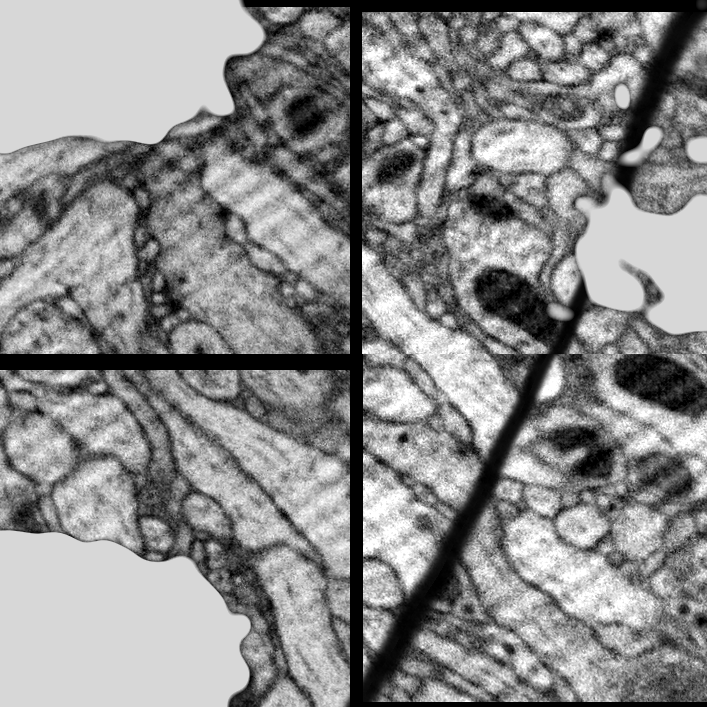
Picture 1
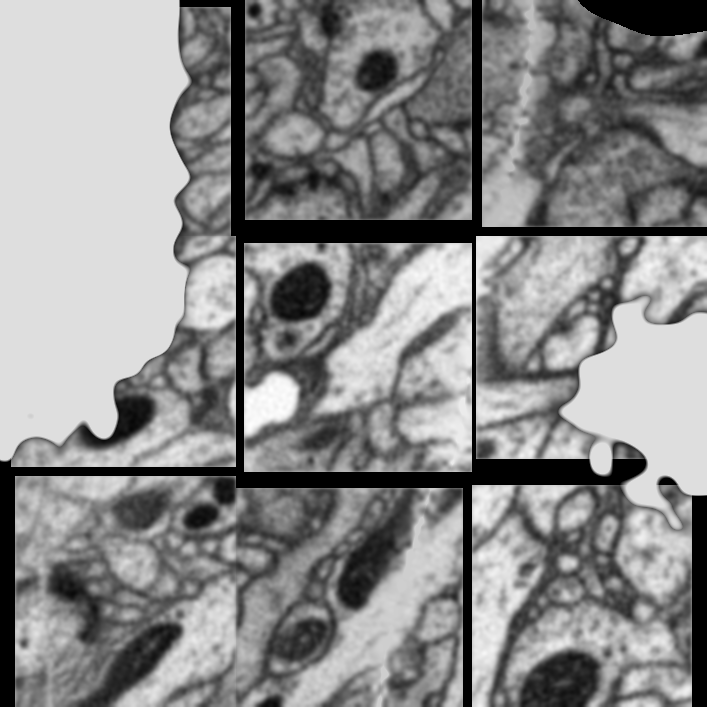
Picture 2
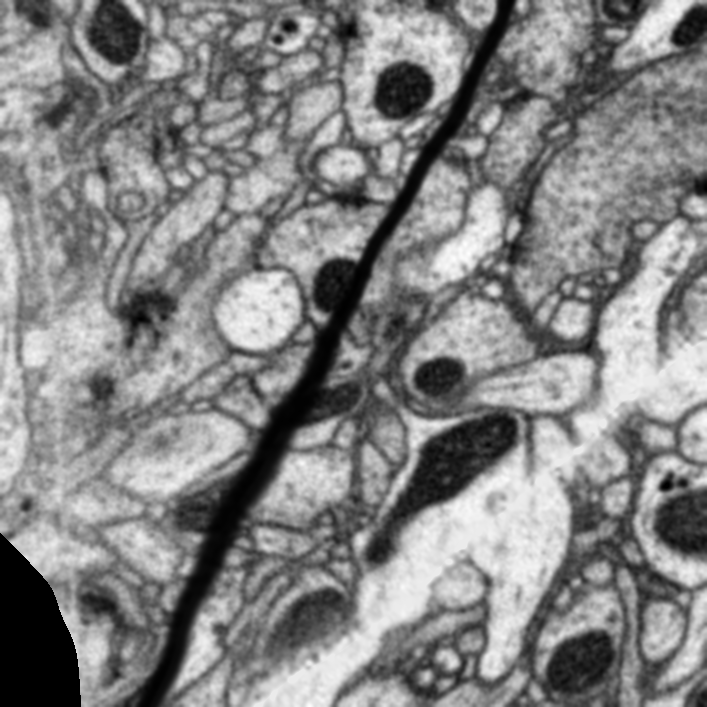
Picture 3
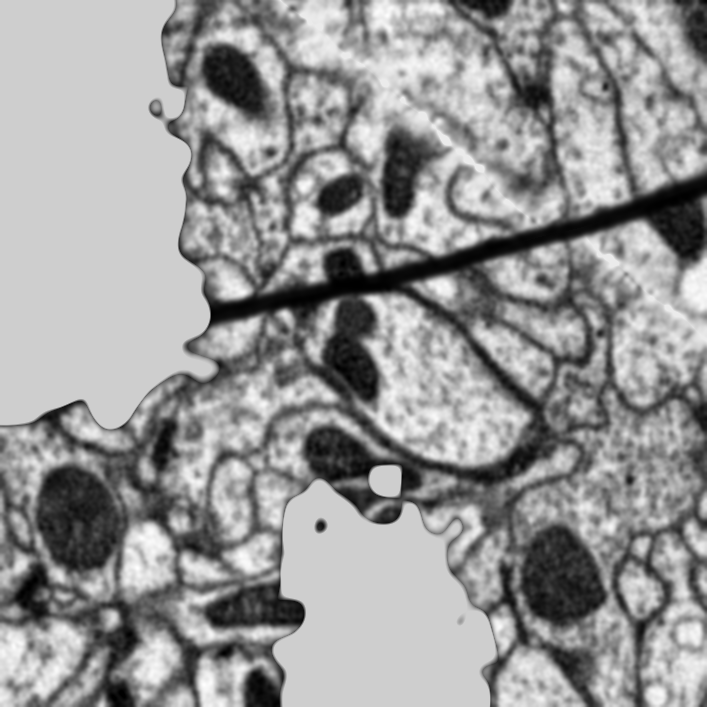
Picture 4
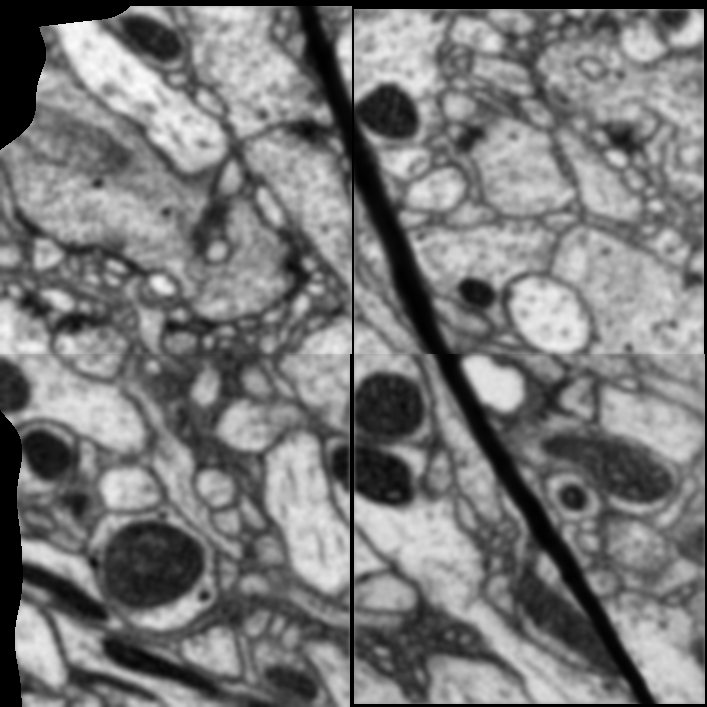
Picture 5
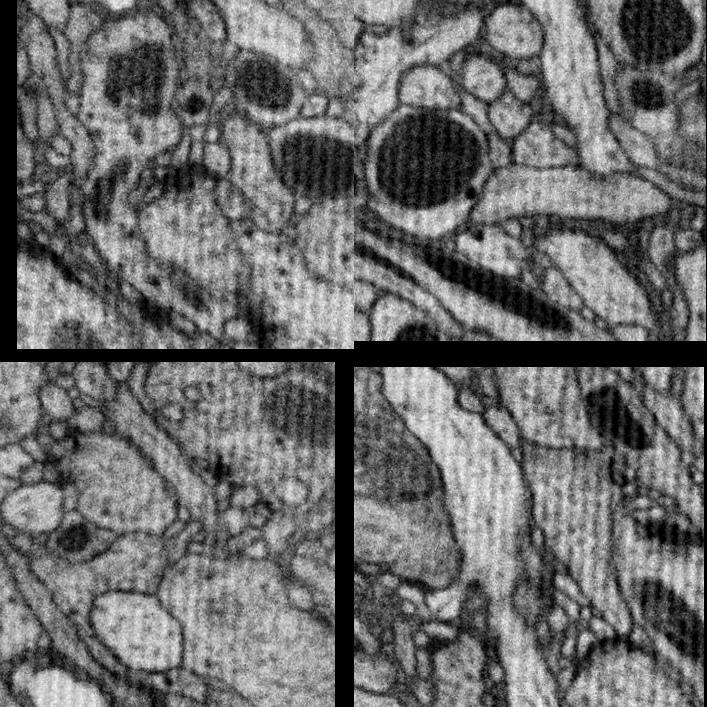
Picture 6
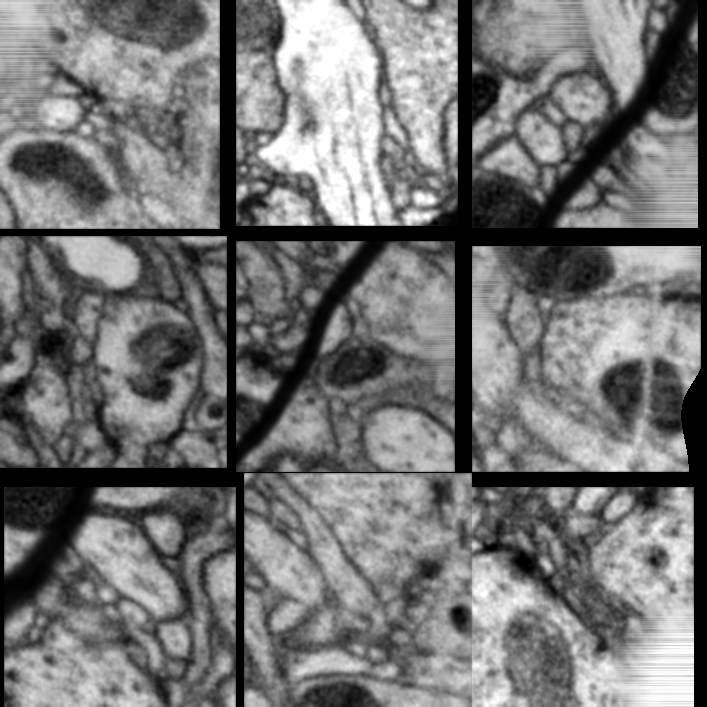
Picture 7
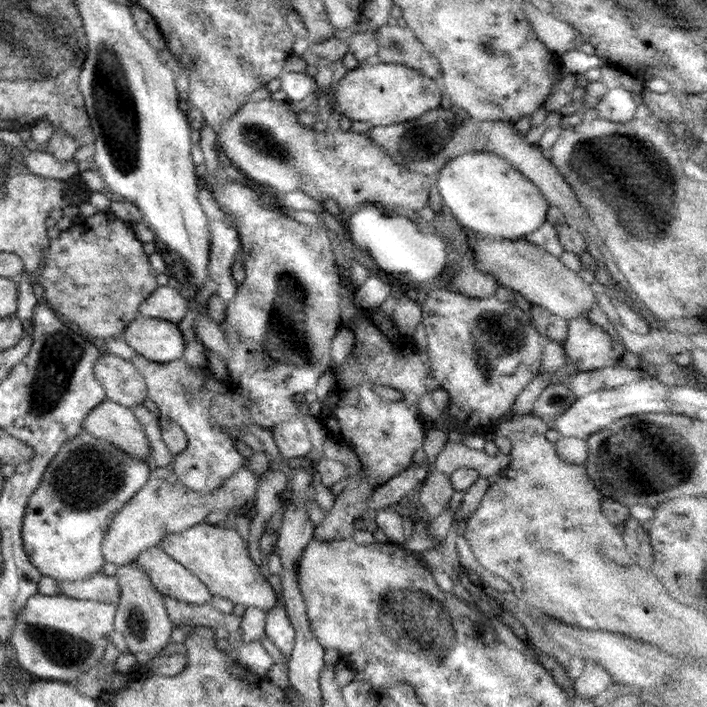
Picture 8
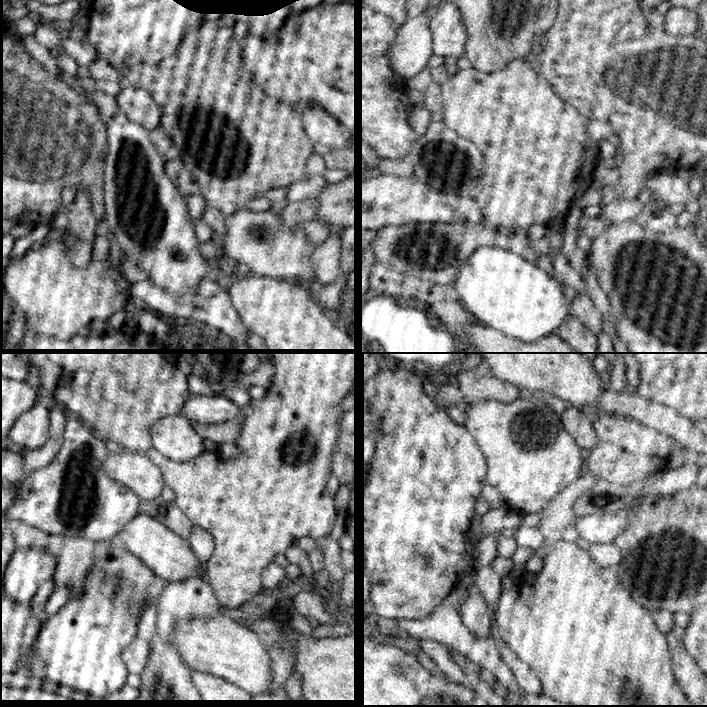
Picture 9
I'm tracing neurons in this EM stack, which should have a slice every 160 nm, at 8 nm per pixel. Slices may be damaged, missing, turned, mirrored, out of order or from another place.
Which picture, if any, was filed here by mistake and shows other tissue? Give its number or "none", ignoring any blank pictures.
4

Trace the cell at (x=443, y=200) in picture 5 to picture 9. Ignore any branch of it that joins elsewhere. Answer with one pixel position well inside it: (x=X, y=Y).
(x=371, y=204)

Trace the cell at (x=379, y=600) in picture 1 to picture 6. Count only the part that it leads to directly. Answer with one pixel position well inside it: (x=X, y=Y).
(x=516, y=190)

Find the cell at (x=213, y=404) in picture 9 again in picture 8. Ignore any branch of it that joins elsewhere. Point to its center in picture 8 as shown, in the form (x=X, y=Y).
(x=164, y=304)

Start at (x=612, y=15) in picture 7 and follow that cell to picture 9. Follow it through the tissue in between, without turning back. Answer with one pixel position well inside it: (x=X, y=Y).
(x=145, y=211)

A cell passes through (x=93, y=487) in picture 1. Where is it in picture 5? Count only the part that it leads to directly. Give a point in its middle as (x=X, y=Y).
(x=157, y=572)

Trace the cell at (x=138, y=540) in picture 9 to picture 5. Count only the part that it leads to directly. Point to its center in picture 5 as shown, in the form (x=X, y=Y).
(x=126, y=489)

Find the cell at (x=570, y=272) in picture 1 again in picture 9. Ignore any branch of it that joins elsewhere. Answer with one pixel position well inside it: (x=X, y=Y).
(x=500, y=290)

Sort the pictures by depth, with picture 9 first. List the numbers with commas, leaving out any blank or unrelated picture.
9, 8, 7, 6, 5, 3, 2, 1

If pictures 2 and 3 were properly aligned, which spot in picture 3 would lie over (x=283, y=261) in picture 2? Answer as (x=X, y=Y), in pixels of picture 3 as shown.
(x=309, y=263)

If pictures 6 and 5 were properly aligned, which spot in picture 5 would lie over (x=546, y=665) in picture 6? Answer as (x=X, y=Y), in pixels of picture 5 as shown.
(x=270, y=334)

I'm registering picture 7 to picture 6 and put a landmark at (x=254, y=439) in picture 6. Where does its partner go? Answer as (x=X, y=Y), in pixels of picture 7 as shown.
(x=82, y=20)

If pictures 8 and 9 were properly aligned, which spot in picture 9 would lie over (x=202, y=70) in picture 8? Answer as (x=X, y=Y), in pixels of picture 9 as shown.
(x=228, y=173)

